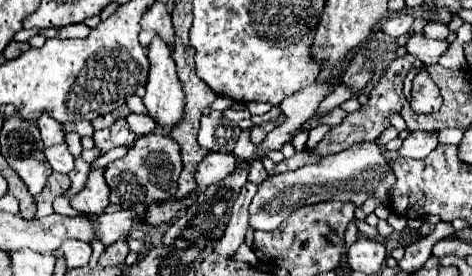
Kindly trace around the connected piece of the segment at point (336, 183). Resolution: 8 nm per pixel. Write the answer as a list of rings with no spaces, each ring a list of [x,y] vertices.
[[[373,142],[355,144],[349,150],[325,156],[321,164],[303,166],[291,172],[283,172],[277,176],[271,176],[259,186],[259,192],[255,194],[251,206],[249,206],[249,226],[253,230],[275,230],[281,222],[285,222],[297,208],[307,204],[317,204],[325,200],[353,200],[357,204],[355,216],[359,220],[365,218],[361,212],[361,204],[369,196],[377,196],[383,202],[387,200],[387,190],[391,188],[393,174],[389,162],[379,154],[379,146]]]

